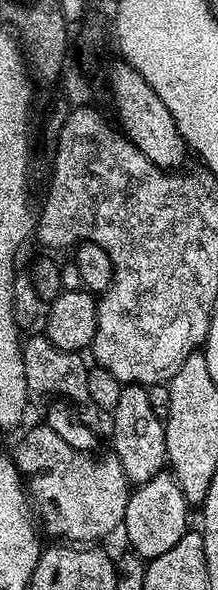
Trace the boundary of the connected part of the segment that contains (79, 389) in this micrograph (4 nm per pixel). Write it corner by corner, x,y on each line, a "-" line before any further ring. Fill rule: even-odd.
32,334
23,341
22,351
24,353
24,369
26,370
26,386
29,397
46,396
45,398
59,398
67,400
74,406
86,427
96,437
108,438
112,435
111,419
102,418
102,413
91,401
87,376
89,365
84,365
84,356
79,352
67,352
58,350
43,334
-
102,419
102,420
100,420

